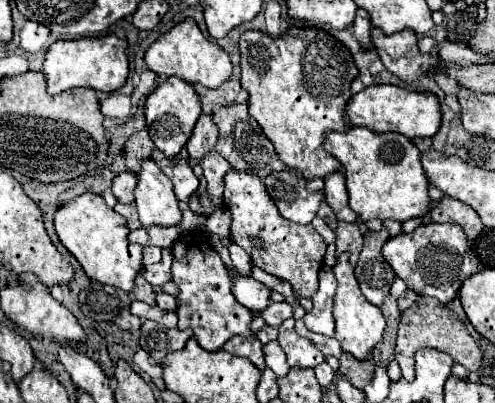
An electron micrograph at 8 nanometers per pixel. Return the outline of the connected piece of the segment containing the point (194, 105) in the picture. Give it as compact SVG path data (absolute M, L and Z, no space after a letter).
M170 76L164 84L160 84L148 98L146 98L146 106L144 106L144 114L146 114L146 124L150 130L150 138L154 142L154 146L166 156L166 158L174 158L182 146L188 142L190 134L192 134L192 126L196 124L196 120L202 114L202 106L200 106L200 98L194 92L194 88L176 78Z

